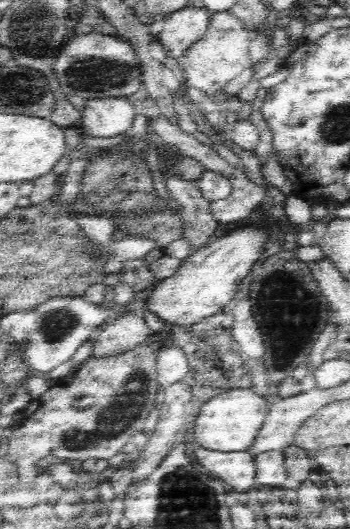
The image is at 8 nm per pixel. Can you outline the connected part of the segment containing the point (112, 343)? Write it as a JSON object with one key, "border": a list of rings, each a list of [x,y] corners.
{"border":[[[132,308],[127,309],[114,324],[98,334],[93,355],[124,353],[146,343],[151,333],[143,315]]]}

